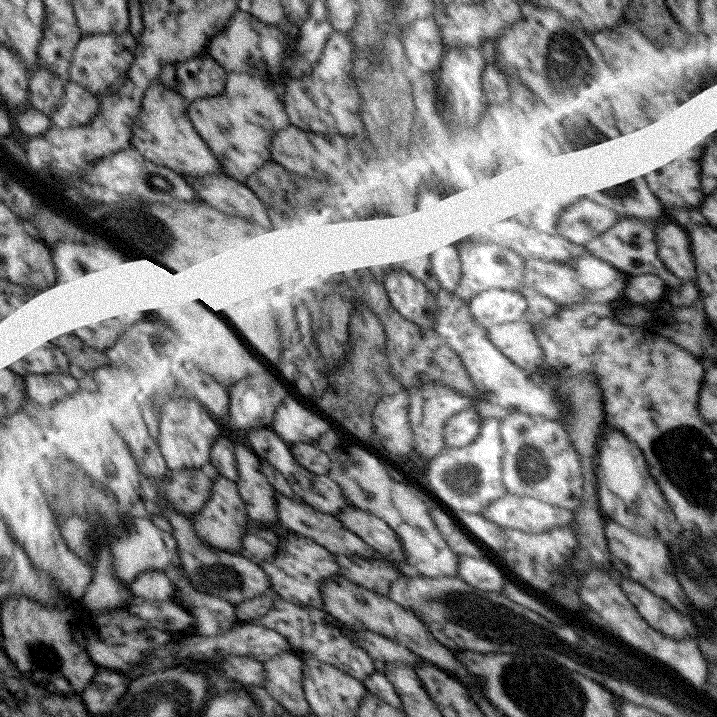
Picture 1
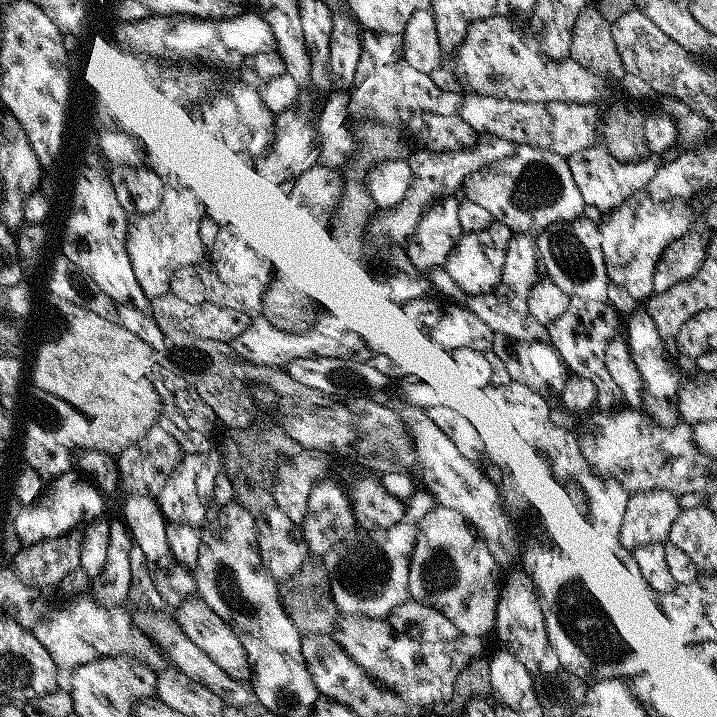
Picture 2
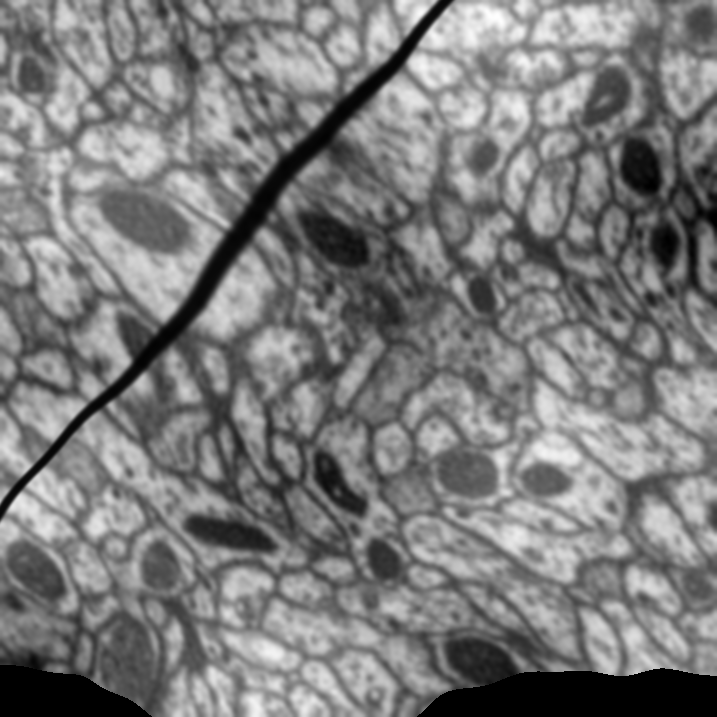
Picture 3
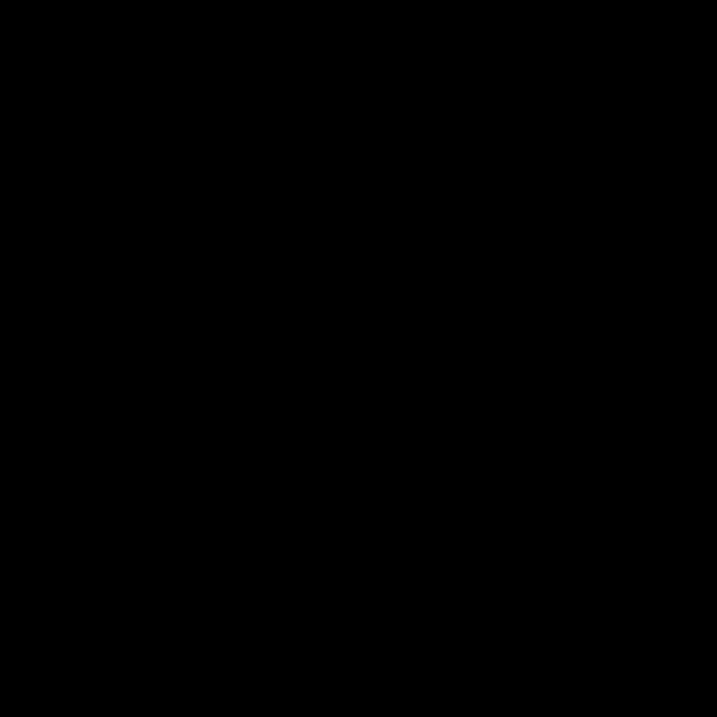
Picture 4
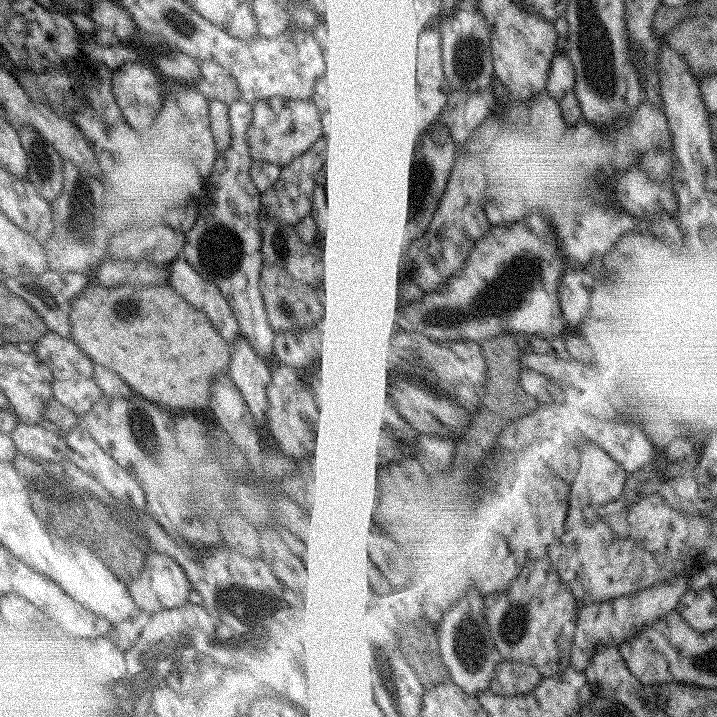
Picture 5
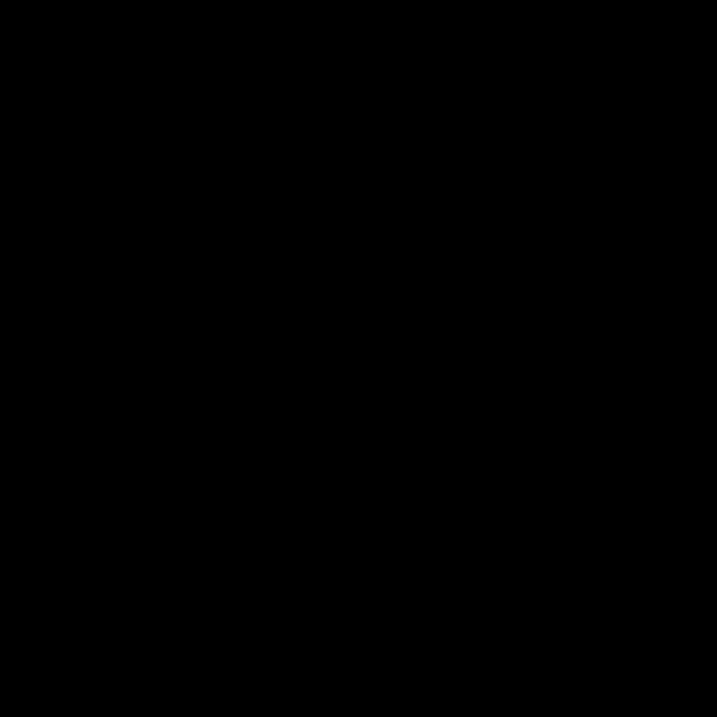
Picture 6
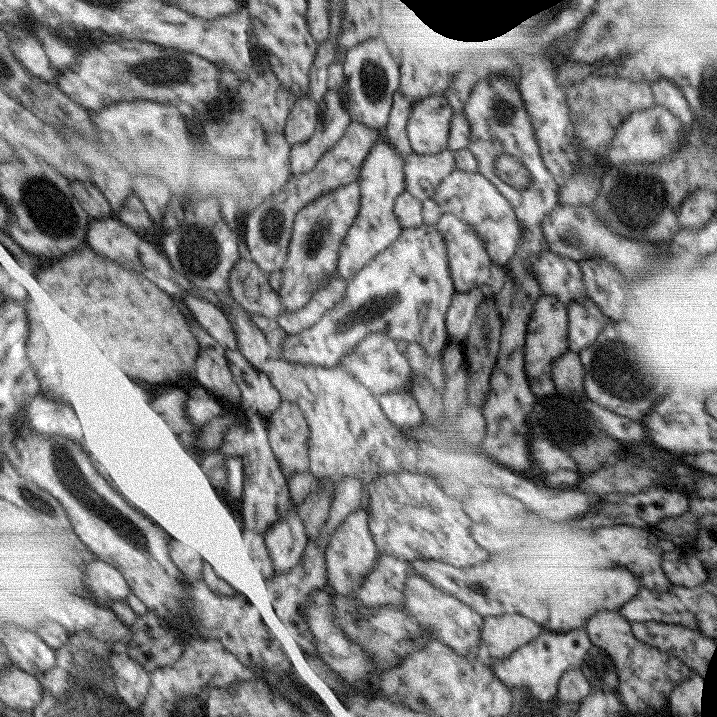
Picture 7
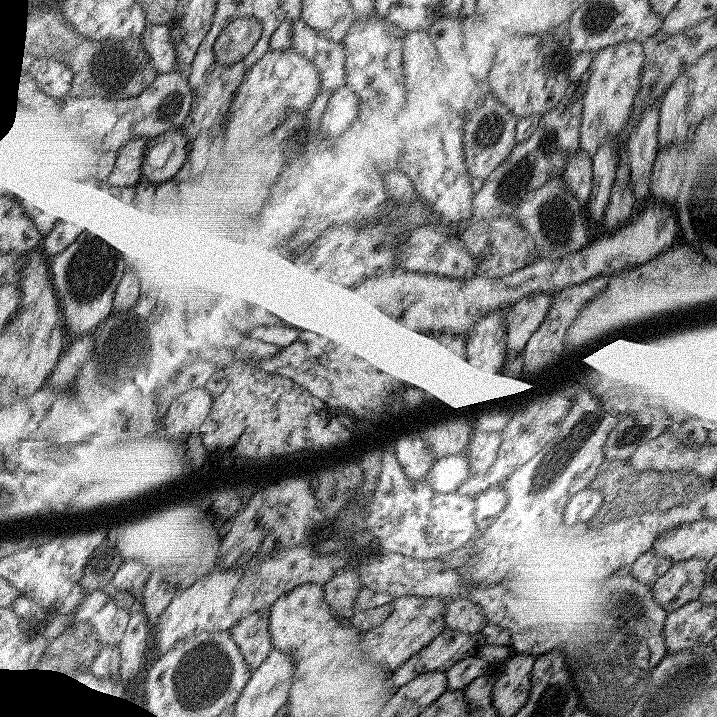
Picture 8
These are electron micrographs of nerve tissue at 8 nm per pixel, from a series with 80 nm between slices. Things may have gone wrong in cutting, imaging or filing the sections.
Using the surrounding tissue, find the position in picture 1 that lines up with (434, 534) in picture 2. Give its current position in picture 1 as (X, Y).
(512, 438)

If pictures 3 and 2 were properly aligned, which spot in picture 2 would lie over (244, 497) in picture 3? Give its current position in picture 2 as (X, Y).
(129, 597)

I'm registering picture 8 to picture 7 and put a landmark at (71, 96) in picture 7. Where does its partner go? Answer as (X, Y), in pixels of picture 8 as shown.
(661, 34)

